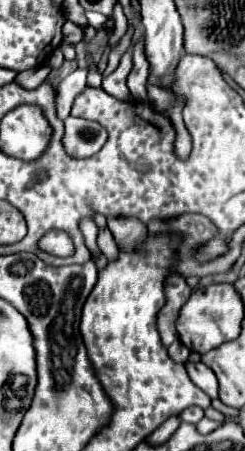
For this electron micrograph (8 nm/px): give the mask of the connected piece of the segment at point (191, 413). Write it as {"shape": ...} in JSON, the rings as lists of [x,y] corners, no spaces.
{"shape":[[[192,406],[183,410],[179,417],[182,422],[196,425],[204,417],[204,411],[198,406]]]}

